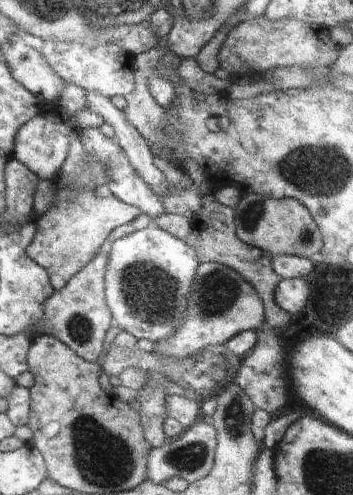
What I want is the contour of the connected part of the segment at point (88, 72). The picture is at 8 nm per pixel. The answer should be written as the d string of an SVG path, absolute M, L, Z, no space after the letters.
M47 42L41 54L51 62L53 70L67 83L74 84L84 90L95 90L109 99L113 96L128 97L136 87L134 55L124 51L120 46L108 44L97 46L91 43L73 44L73 42Z

